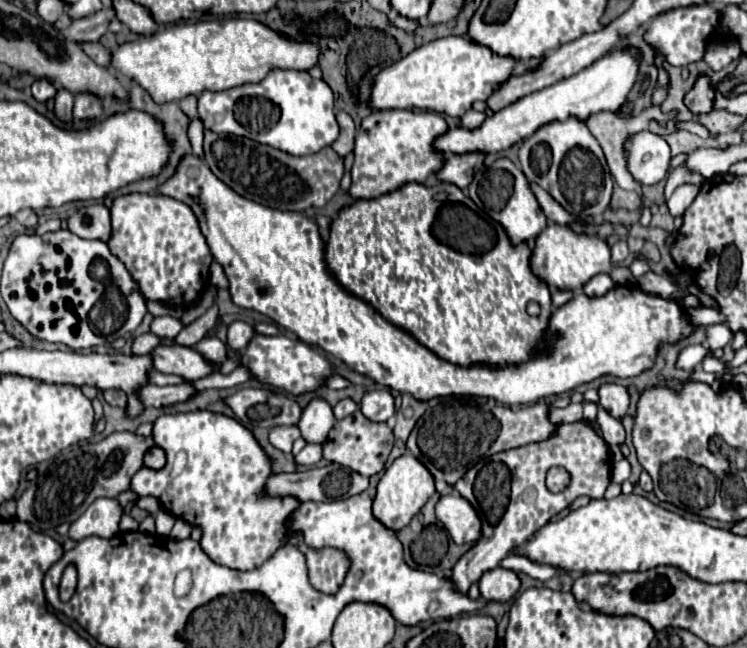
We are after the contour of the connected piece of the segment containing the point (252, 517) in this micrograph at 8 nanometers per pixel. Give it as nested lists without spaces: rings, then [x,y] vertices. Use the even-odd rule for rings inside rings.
[[[208,410],[164,414],[154,422],[154,440],[166,452],[168,464],[162,470],[138,470],[132,478],[132,490],[158,498],[176,518],[200,526],[204,530],[200,544],[214,562],[254,570],[286,542],[286,522],[300,502],[292,496],[280,500],[260,494],[270,476],[270,460],[238,420]],[[178,452],[186,452],[188,462],[182,474],[172,478],[170,470]]]

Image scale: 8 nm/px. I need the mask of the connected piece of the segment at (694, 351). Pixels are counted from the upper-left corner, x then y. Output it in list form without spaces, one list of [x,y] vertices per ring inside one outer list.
[[[686,346],[686,348],[682,348],[680,354],[678,354],[676,368],[690,370],[690,368],[698,366],[704,356],[710,356],[710,350],[708,350],[706,346]]]

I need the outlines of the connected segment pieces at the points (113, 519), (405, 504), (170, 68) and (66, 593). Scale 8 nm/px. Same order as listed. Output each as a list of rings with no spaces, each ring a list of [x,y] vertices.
[[[96,498],[96,502],[92,502],[92,506],[70,526],[68,536],[76,542],[88,536],[112,538],[118,534],[120,518],[122,506],[116,498]]]
[[[410,452],[402,454],[392,462],[392,466],[384,472],[384,476],[378,482],[378,492],[374,498],[374,516],[388,528],[400,530],[408,526],[412,516],[420,512],[420,508],[426,504],[426,500],[434,494],[434,478],[430,470]]]
[[[224,18],[224,20],[210,20],[210,22],[196,22],[188,26],[170,26],[152,32],[150,36],[140,36],[138,40],[122,42],[118,44],[110,54],[110,68],[114,68],[116,74],[122,74],[136,84],[140,84],[154,102],[176,102],[190,94],[200,94],[204,90],[228,90],[246,82],[260,82],[272,68],[288,68],[288,70],[308,70],[316,66],[320,56],[320,48],[316,44],[308,42],[290,42],[270,30],[268,26],[246,20],[246,18]]]
[[[70,564],[66,570],[64,570],[64,576],[60,581],[60,600],[62,602],[68,602],[76,590],[76,580],[78,580],[78,574],[76,574],[76,568]]]

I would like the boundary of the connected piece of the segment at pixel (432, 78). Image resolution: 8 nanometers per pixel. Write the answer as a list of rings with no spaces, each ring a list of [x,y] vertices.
[[[462,36],[432,40],[412,50],[402,60],[380,70],[372,82],[368,108],[372,110],[404,110],[420,108],[460,118],[476,100],[488,100],[498,86],[512,74],[514,58],[494,56],[486,46],[480,46]]]

